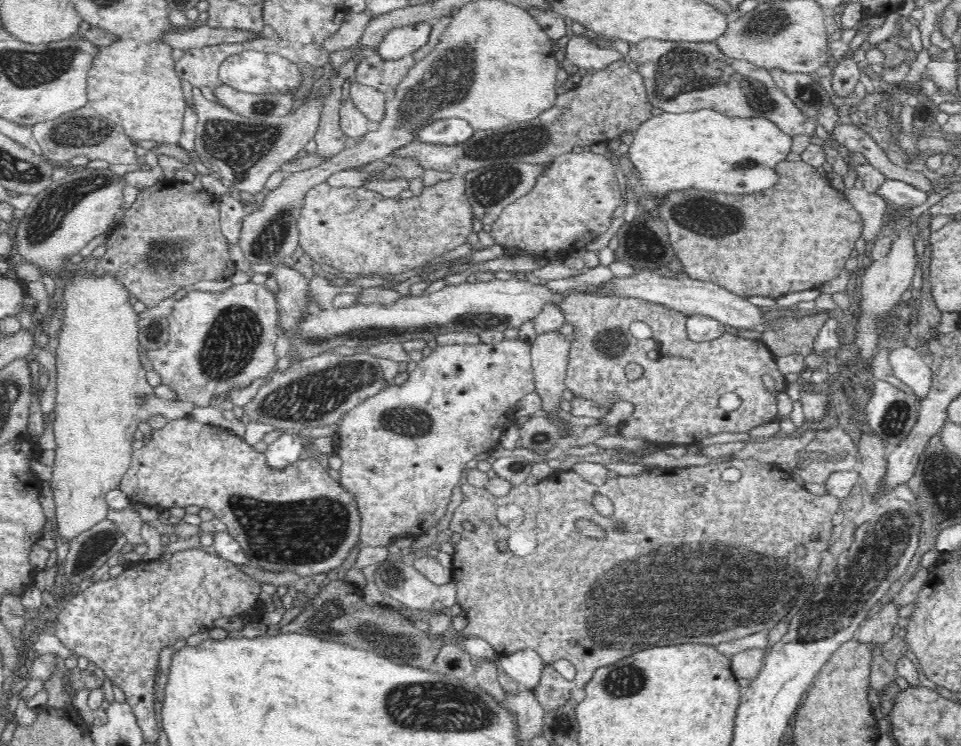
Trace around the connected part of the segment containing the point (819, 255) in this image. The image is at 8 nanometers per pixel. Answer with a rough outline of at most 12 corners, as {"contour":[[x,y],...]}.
{"contour":[[804,161],[649,194],[689,277],[776,299],[844,271],[854,207]]}

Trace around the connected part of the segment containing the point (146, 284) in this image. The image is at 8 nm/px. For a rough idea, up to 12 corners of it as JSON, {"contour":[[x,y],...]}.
{"contour":[[140,189],[98,268],[148,305],[234,266],[218,197]]}

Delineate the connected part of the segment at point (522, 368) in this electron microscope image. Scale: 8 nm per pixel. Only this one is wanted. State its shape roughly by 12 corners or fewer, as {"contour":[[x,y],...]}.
{"contour":[[432,345],[334,432],[362,546],[426,533],[532,392],[530,349]]}

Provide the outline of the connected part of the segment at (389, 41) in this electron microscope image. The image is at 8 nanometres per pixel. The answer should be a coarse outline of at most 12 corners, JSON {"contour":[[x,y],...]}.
{"contour":[[425,21],[395,28],[373,51],[395,61],[427,42]]}

